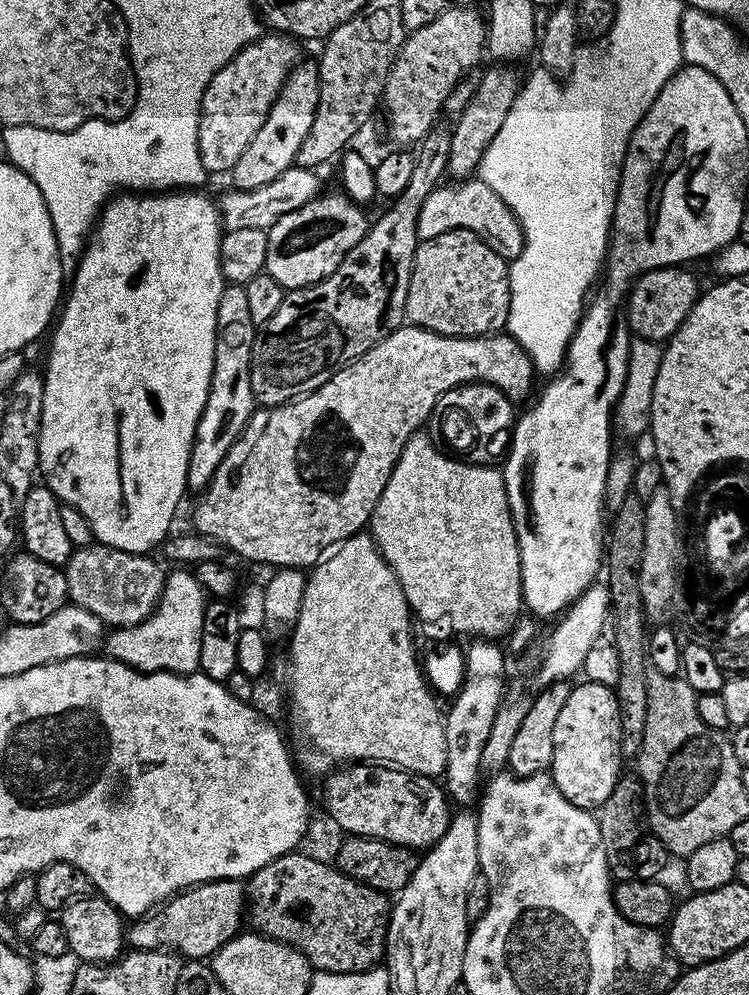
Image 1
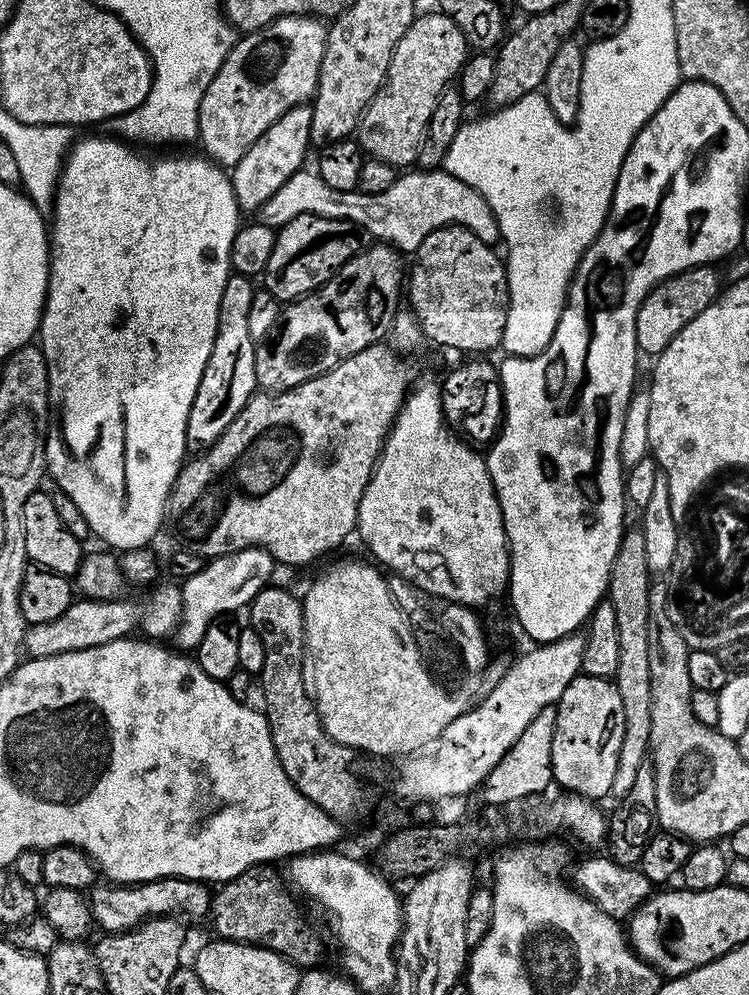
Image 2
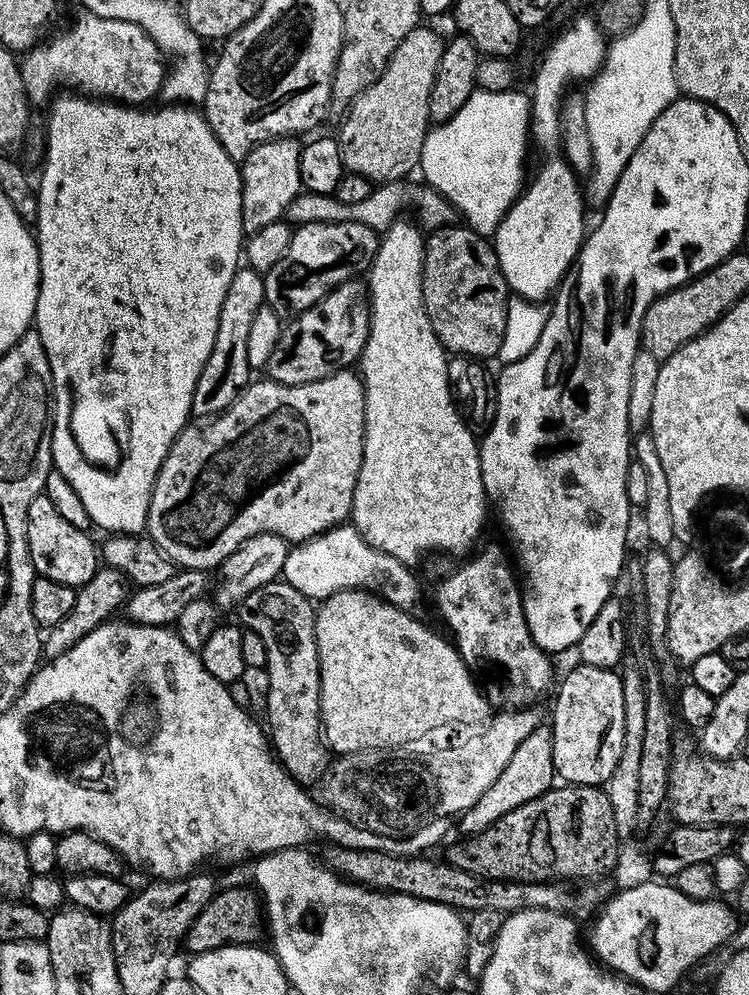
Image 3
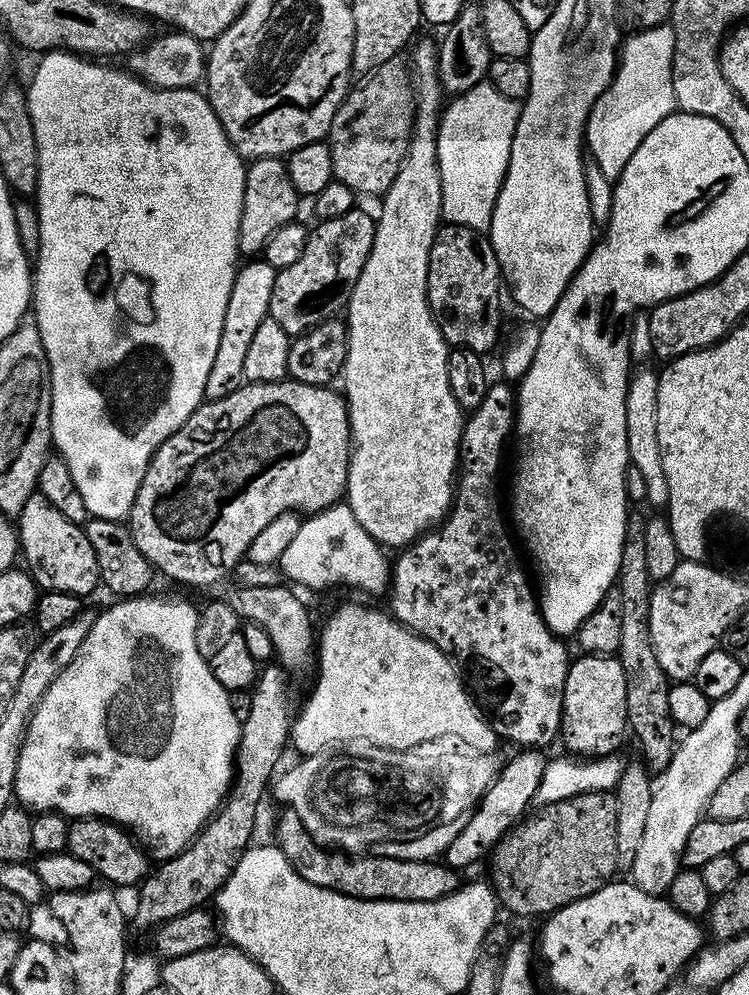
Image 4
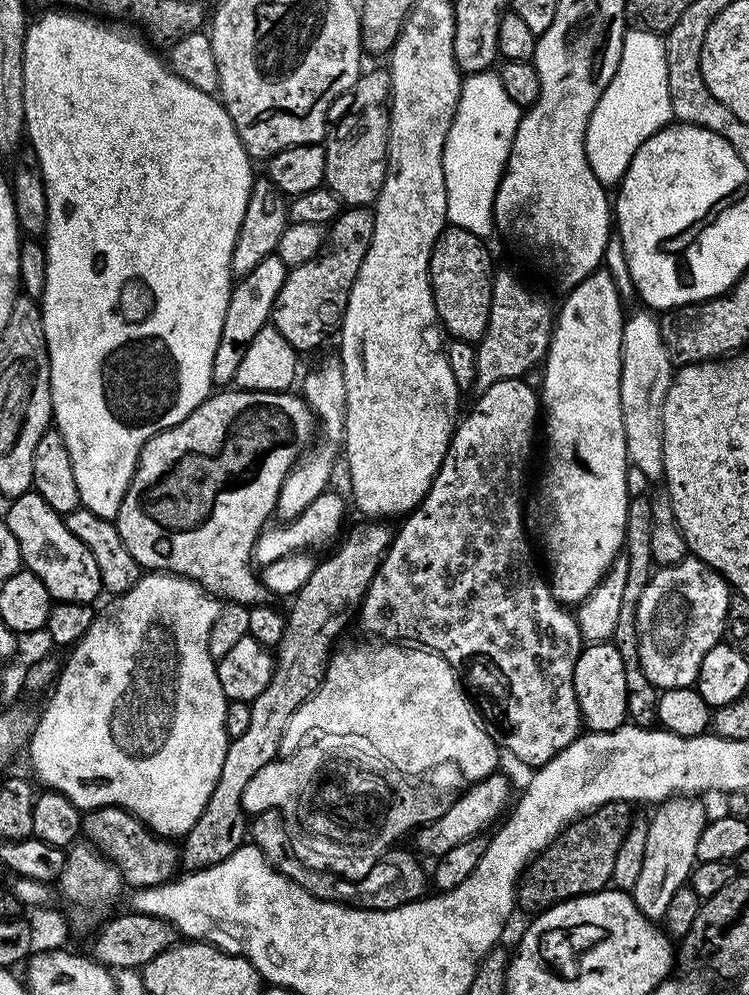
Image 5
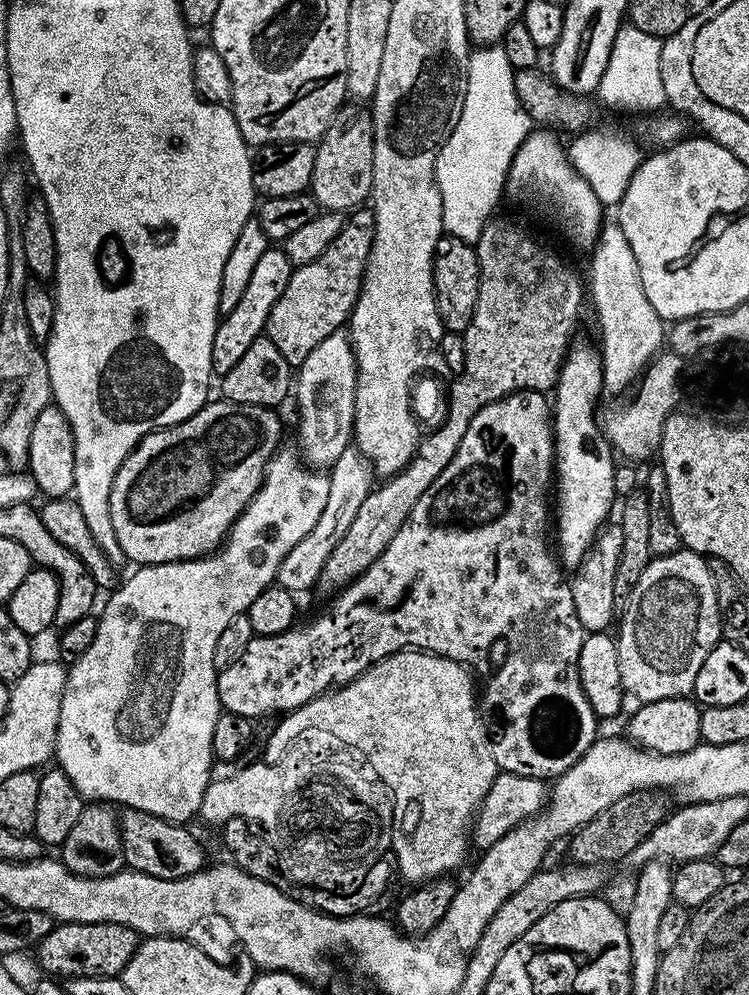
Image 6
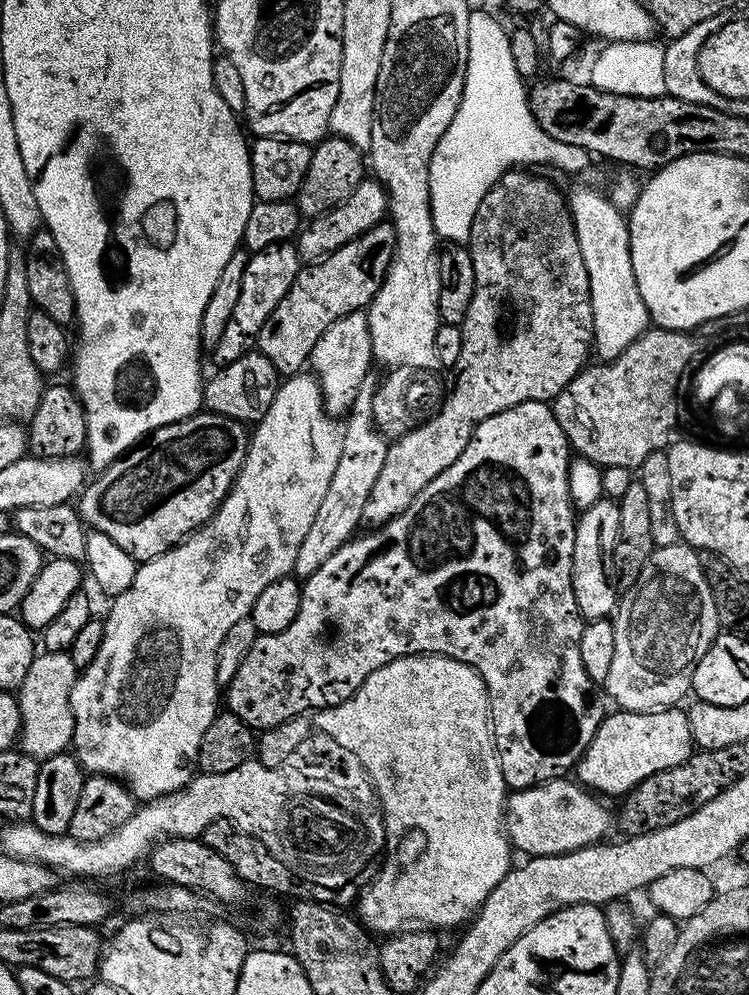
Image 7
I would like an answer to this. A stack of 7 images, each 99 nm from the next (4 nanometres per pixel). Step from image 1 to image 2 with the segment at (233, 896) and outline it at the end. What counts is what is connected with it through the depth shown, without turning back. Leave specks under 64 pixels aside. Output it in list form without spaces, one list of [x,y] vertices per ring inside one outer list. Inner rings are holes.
[[[167,876],[165,880],[151,880],[145,884],[100,882],[91,889],[90,907],[95,925],[98,928],[104,928],[102,930],[105,933],[129,932],[132,928],[137,928],[156,916],[170,916],[185,912],[188,916],[207,917],[213,898],[213,893],[208,892],[208,888],[207,883],[183,880],[177,876]]]

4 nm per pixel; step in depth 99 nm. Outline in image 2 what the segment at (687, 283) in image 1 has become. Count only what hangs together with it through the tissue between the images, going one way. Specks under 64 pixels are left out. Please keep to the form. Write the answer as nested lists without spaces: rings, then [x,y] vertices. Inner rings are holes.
[[[700,264],[652,287],[650,294],[646,294],[636,319],[636,347],[643,355],[645,352],[649,358],[660,356],[662,350],[666,350],[666,346],[674,342],[674,334],[678,334],[682,326],[694,322],[694,318],[698,318],[698,314],[702,314],[706,306],[715,302],[722,291],[722,283],[720,284],[720,276],[716,270],[711,264]]]

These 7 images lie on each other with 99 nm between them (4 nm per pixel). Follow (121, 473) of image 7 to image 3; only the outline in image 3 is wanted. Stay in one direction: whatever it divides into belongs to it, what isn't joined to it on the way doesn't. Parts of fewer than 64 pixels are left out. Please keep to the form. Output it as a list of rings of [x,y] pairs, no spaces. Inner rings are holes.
[[[355,371],[335,372],[318,382],[305,384],[279,384],[277,380],[263,378],[249,383],[243,388],[240,397],[224,412],[205,419],[203,422],[189,423],[180,431],[178,438],[170,446],[166,458],[156,475],[154,490],[150,494],[146,534],[161,548],[173,564],[181,569],[219,569],[224,559],[242,542],[257,536],[258,533],[276,533],[290,544],[304,543],[312,537],[320,536],[334,527],[343,525],[351,517],[354,502],[354,486],[358,482],[358,470],[362,466],[364,453],[364,382]],[[275,583],[254,590],[238,606],[239,623],[266,645],[266,675],[268,675],[268,693],[264,696],[264,712],[268,715],[266,735],[274,749],[274,755],[280,765],[304,786],[315,785],[316,781],[328,771],[330,752],[322,743],[322,721],[320,718],[320,655],[316,641],[316,608],[313,601],[300,593],[300,589],[291,586],[276,588]]]

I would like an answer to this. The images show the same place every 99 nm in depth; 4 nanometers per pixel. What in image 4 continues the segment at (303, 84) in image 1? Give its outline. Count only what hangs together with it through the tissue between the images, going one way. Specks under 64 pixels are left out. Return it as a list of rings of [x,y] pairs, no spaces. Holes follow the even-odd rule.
[[[267,156],[261,160],[251,161],[244,173],[242,218],[238,222],[239,255],[252,258],[263,253],[266,242],[270,242],[270,234],[274,234],[274,230],[282,230],[282,226],[297,219],[296,207],[300,203],[301,197],[294,190],[294,182],[290,182],[283,159]]]

